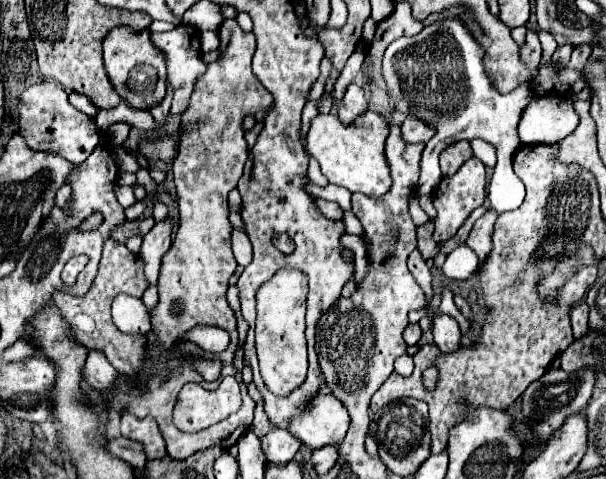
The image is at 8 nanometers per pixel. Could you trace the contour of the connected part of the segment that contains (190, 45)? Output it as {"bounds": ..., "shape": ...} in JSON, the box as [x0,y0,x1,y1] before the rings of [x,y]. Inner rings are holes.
{"bounds":[150,24,206,114],"shape":[[[180,24],[180,26],[176,26],[170,32],[152,32],[150,40],[166,56],[168,80],[174,86],[174,98],[172,98],[170,114],[182,114],[186,110],[186,104],[190,102],[190,92],[194,88],[196,76],[206,70],[206,64],[202,60],[202,50],[200,50],[200,32],[194,26]]]}

